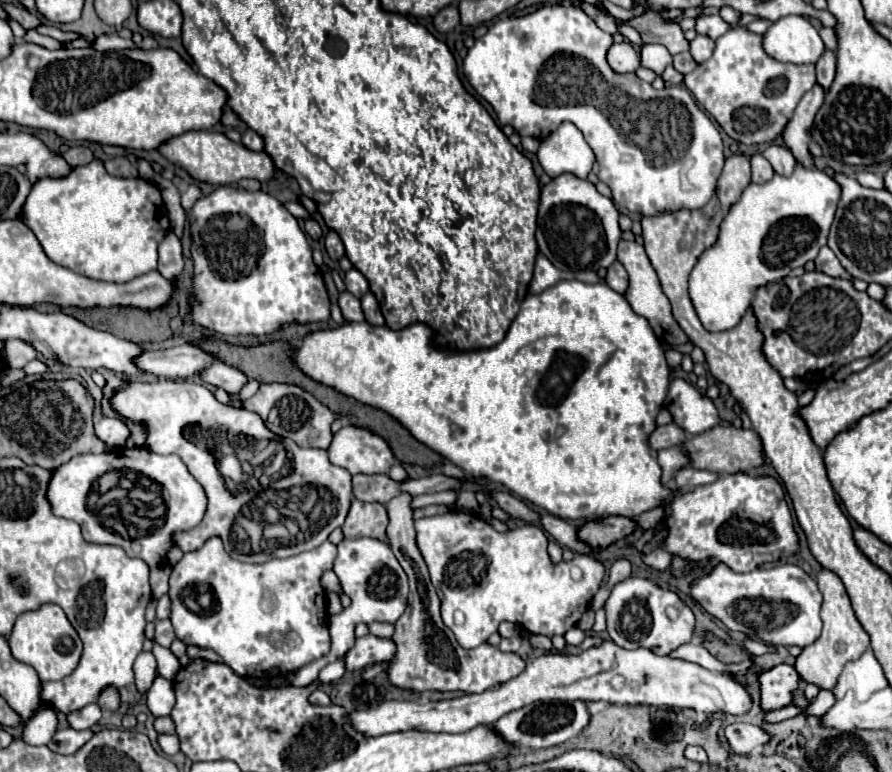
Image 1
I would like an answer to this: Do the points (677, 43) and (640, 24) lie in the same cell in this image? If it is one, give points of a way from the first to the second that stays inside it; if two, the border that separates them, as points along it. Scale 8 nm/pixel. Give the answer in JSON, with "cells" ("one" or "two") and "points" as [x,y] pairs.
{"cells":"one","points":[[663,30]]}

